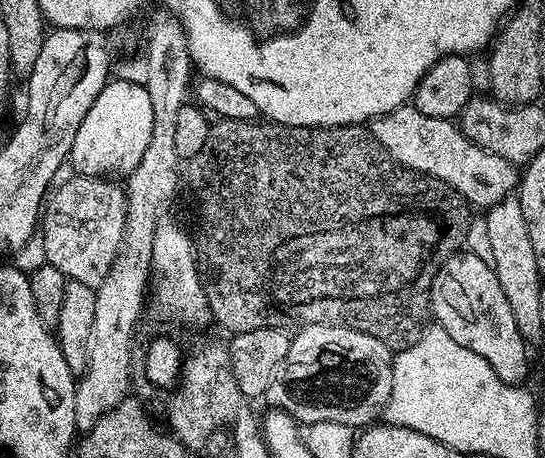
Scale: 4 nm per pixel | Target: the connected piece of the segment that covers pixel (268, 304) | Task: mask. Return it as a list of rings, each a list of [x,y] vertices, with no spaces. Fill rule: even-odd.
[[[224,120],[224,126],[216,126],[216,125],[215,125],[215,124],[213,124],[213,123],[211,123],[211,125],[210,125],[210,129],[209,129],[209,130],[208,130],[208,138],[204,138],[204,146],[200,146],[200,154],[196,154],[196,155],[195,155],[195,156],[194,156],[194,157],[193,157],[193,158],[191,158],[191,159],[190,159],[190,160],[188,160],[188,161],[185,161],[185,164],[184,164],[184,184],[185,184],[185,187],[186,187],[186,184],[187,184],[187,186],[188,186],[188,187],[190,187],[190,192],[191,192],[191,194],[192,194],[192,195],[194,195],[194,204],[195,204],[195,206],[196,206],[196,207],[198,207],[198,236],[197,236],[197,235],[196,235],[196,263],[197,263],[197,266],[198,266],[198,280],[199,280],[199,281],[200,281],[200,282],[201,282],[201,284],[202,284],[202,292],[203,292],[203,293],[204,293],[204,294],[205,294],[205,295],[206,295],[206,307],[207,307],[207,309],[208,309],[208,312],[209,312],[209,315],[211,315],[211,314],[212,314],[212,315],[214,315],[214,320],[215,320],[215,322],[216,322],[216,323],[218,323],[218,324],[219,324],[219,326],[220,326],[220,327],[222,327],[222,328],[227,328],[227,330],[228,330],[228,331],[227,331],[227,333],[230,333],[230,334],[233,334],[233,333],[235,333],[235,332],[247,332],[247,331],[248,331],[248,330],[256,330],[256,329],[257,329],[257,328],[284,328],[284,329],[287,329],[287,330],[290,330],[290,329],[293,329],[293,328],[294,328],[294,327],[295,327],[295,326],[305,326],[305,325],[308,325],[308,324],[331,324],[331,325],[332,325],[332,326],[336,326],[336,327],[337,327],[337,328],[351,328],[351,329],[352,329],[352,330],[356,330],[356,331],[357,331],[357,332],[363,332],[363,333],[364,333],[364,334],[372,334],[372,338],[380,338],[380,342],[384,342],[384,346],[388,346],[388,347],[389,347],[389,348],[390,348],[390,349],[392,349],[392,350],[393,350],[393,351],[394,351],[394,352],[395,352],[395,353],[398,353],[398,354],[401,354],[401,352],[403,352],[403,350],[404,350],[404,349],[406,349],[406,348],[411,348],[411,346],[413,346],[413,345],[414,345],[414,344],[415,344],[415,343],[416,343],[416,342],[417,342],[417,340],[418,340],[418,339],[420,339],[420,338],[421,338],[421,337],[422,337],[422,334],[423,334],[423,331],[424,331],[424,329],[425,329],[425,328],[426,328],[426,327],[427,327],[427,324],[428,324],[428,321],[426,321],[426,316],[427,316],[427,320],[428,320],[428,317],[429,317],[429,316],[430,316],[430,315],[431,315],[431,311],[430,311],[430,287],[431,287],[431,286],[432,286],[432,282],[433,282],[433,281],[434,281],[434,279],[435,279],[435,278],[436,278],[436,274],[437,274],[437,273],[438,273],[438,271],[439,271],[439,270],[440,270],[440,266],[441,266],[441,265],[442,265],[442,263],[444,263],[444,261],[445,261],[445,260],[446,260],[446,259],[448,259],[448,258],[449,258],[449,257],[450,257],[450,256],[453,256],[453,255],[455,255],[455,253],[457,253],[457,252],[458,252],[458,251],[459,251],[459,249],[461,249],[461,248],[462,248],[462,247],[463,247],[463,244],[462,244],[462,239],[464,239],[464,241],[465,241],[465,240],[466,240],[466,239],[467,239],[467,236],[468,236],[468,229],[469,229],[469,228],[470,228],[470,227],[471,227],[471,221],[472,221],[472,214],[470,214],[470,212],[471,212],[471,209],[470,209],[470,208],[469,208],[469,207],[468,207],[468,205],[467,205],[467,203],[466,203],[466,200],[465,200],[465,198],[464,198],[464,197],[462,197],[462,196],[461,196],[461,194],[459,194],[459,193],[458,193],[458,192],[456,192],[456,191],[454,191],[454,189],[452,189],[452,188],[448,188],[448,187],[446,187],[446,185],[445,185],[445,184],[442,184],[442,183],[440,183],[440,182],[439,182],[439,181],[438,181],[438,180],[432,180],[432,179],[429,179],[429,178],[427,178],[427,177],[425,177],[425,176],[423,176],[423,175],[422,175],[422,173],[420,173],[420,172],[411,172],[411,171],[410,171],[410,169],[408,169],[408,168],[403,168],[403,167],[402,167],[402,165],[401,165],[401,164],[396,164],[396,163],[394,163],[394,161],[393,161],[393,160],[391,160],[391,159],[390,159],[390,155],[389,155],[389,154],[388,154],[388,153],[386,153],[386,152],[385,152],[385,150],[384,150],[384,149],[382,149],[382,147],[380,147],[380,145],[379,145],[379,144],[377,144],[377,142],[375,142],[375,141],[374,141],[374,138],[373,138],[373,135],[371,135],[371,133],[370,133],[370,132],[369,132],[369,131],[367,131],[367,129],[366,129],[366,128],[365,128],[365,127],[362,127],[362,126],[355,126],[355,125],[352,125],[352,124],[345,124],[345,125],[344,125],[344,126],[332,126],[332,127],[331,127],[331,128],[305,128],[305,127],[304,127],[304,126],[288,126],[288,125],[287,125],[287,124],[276,124],[276,123],[273,123],[273,122],[251,122],[251,121],[249,121],[249,120]],[[212,182],[216,182],[216,184],[220,184],[220,186],[222,186],[222,188],[224,188],[224,220],[218,220],[218,216],[216,216],[216,210],[214,210],[214,208],[212,208],[212,206],[214,206],[214,204],[212,204],[212,202],[210,202],[210,200],[212,200],[212,196],[210,196],[210,184],[212,184]]]

